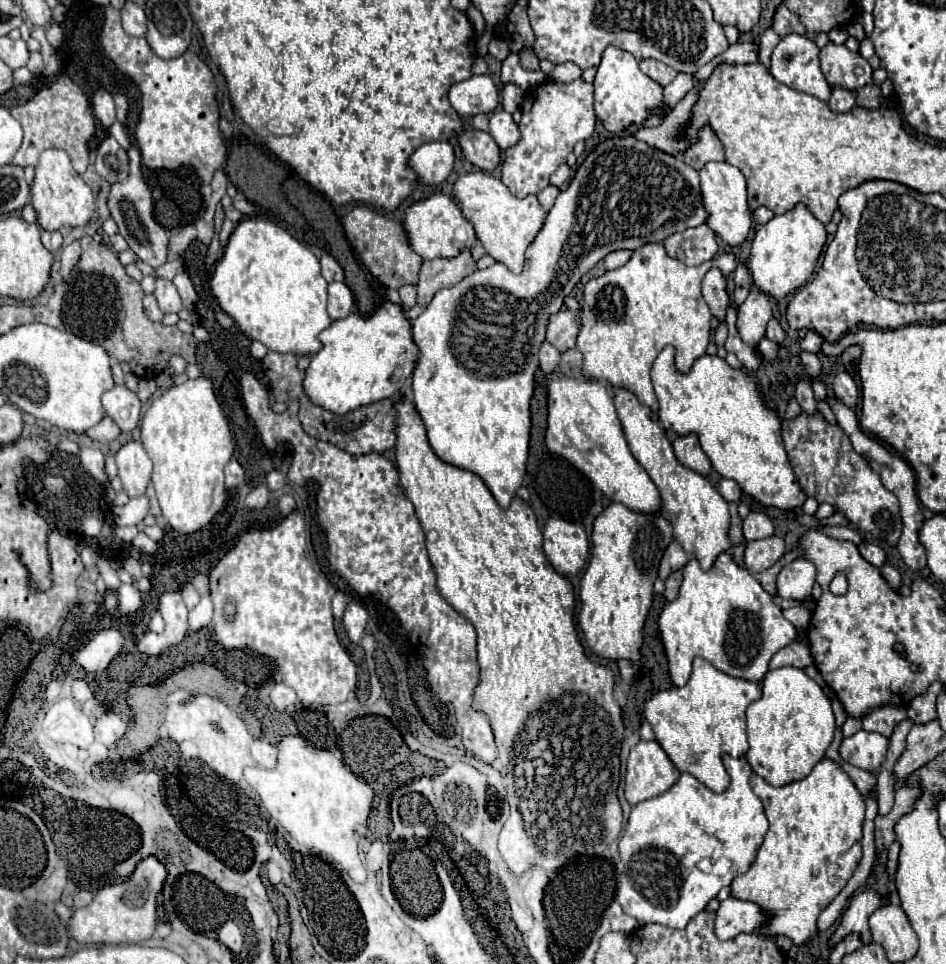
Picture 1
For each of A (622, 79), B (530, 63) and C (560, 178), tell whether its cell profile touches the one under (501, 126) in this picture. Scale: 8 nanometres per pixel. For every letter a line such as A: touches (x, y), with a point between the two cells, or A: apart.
A: apart
B: apart
C: apart

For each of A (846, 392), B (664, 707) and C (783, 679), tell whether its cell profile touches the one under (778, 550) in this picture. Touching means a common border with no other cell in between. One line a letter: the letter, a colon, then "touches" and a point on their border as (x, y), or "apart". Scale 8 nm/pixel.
A: apart
B: apart
C: apart

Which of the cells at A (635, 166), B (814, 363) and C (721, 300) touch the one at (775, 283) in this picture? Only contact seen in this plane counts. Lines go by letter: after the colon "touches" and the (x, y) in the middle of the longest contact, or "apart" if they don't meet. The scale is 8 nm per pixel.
A: apart
B: apart
C: apart

